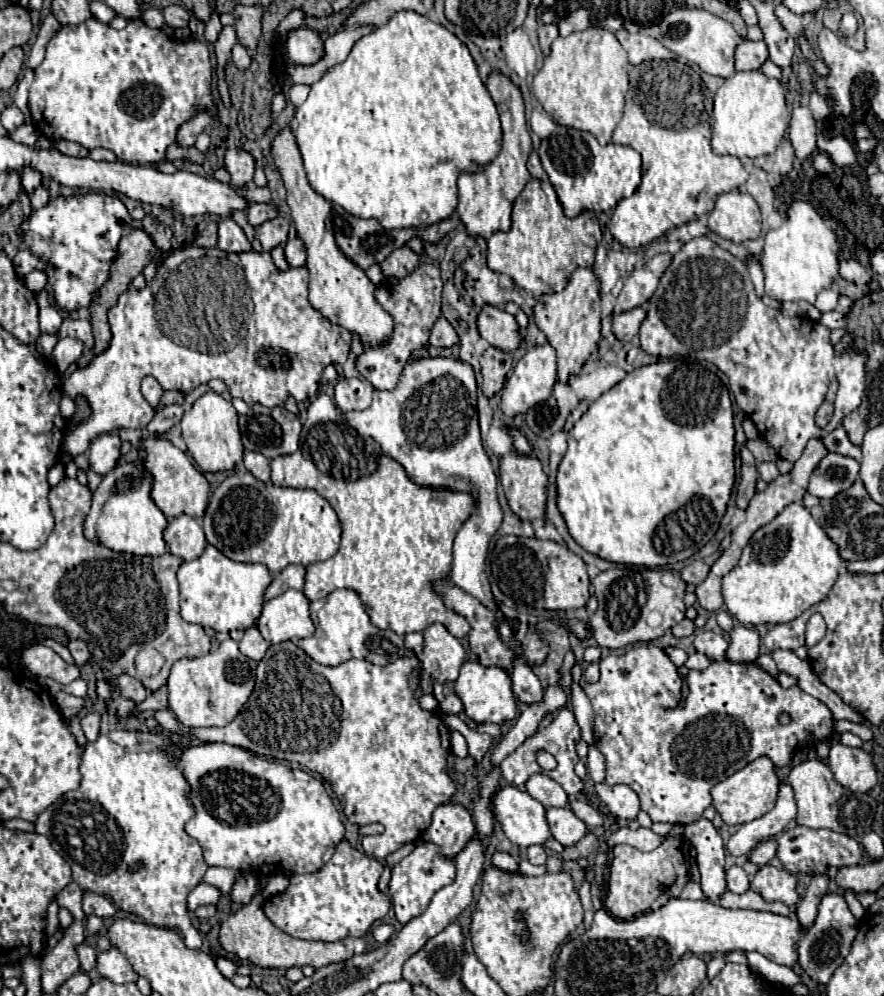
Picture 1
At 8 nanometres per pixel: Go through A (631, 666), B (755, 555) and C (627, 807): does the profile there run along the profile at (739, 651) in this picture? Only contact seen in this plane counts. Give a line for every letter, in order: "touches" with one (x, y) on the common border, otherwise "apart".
A: touches (739, 662)
B: touches (745, 625)
C: apart

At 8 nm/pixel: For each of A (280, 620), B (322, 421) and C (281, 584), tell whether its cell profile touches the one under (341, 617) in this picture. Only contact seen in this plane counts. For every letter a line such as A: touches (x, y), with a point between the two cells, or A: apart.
A: touches (313, 624)
B: touches (365, 609)
C: apart

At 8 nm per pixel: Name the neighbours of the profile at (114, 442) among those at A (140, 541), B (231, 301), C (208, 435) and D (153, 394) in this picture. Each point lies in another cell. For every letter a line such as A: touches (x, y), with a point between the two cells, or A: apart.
A: touches (111, 469)
B: touches (99, 435)
C: apart
D: apart

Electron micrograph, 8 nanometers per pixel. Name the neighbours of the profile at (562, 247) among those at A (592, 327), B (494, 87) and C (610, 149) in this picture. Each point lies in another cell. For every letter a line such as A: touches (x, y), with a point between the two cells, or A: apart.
A: touches (567, 282)
B: touches (511, 212)
C: touches (562, 205)

